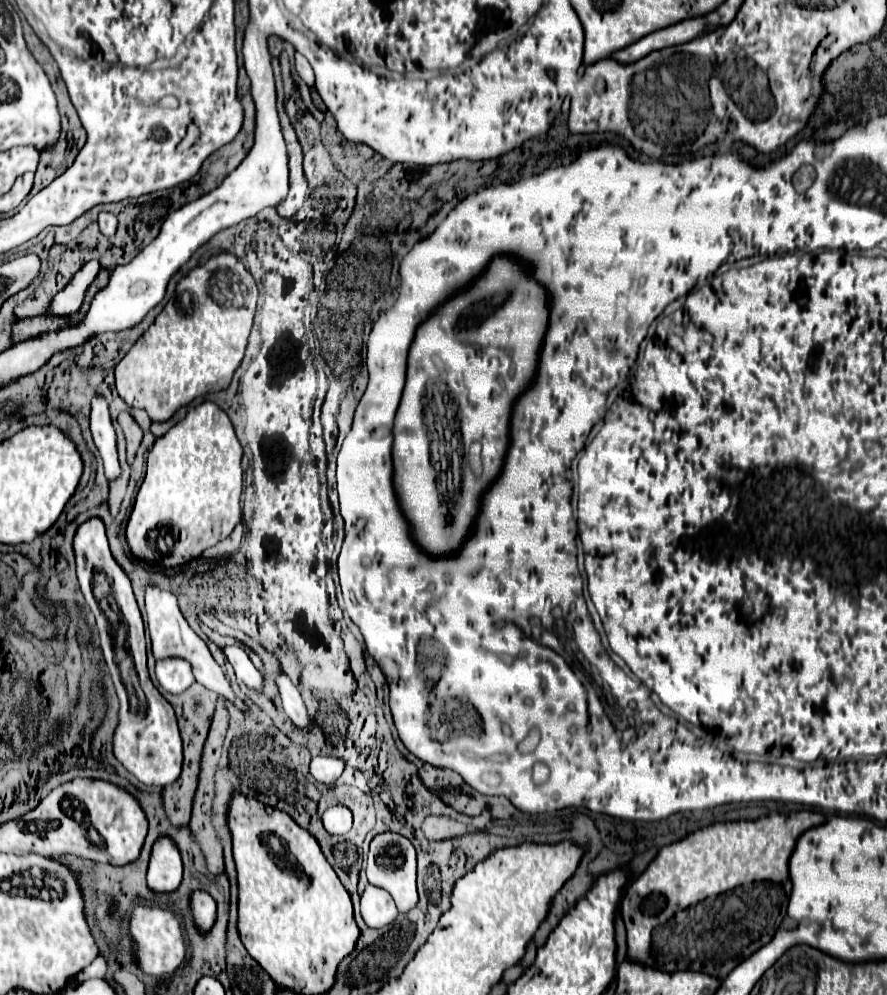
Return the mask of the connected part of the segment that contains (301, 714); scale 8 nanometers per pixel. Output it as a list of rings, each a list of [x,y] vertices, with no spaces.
[[[276,671],[276,673],[274,673],[274,683],[276,683],[276,687],[278,687],[284,713],[292,719],[292,723],[298,725],[298,727],[310,727],[310,719],[308,719],[308,715],[306,715],[304,701],[302,701],[302,697],[300,697],[298,689],[294,687],[294,683],[292,683],[282,671]]]

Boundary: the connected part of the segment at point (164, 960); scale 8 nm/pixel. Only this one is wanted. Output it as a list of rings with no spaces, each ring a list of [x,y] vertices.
[[[142,901],[136,903],[134,913],[132,913],[132,923],[130,923],[130,935],[132,935],[132,947],[138,957],[138,965],[148,975],[158,977],[158,975],[174,973],[186,957],[186,945],[184,945],[180,921],[176,913],[168,907],[148,905]]]

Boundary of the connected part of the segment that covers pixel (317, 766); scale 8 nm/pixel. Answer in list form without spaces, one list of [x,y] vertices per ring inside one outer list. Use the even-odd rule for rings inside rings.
[[[314,757],[310,763],[312,777],[320,783],[326,783],[326,785],[334,785],[336,779],[342,775],[342,771],[344,771],[344,761],[340,761],[340,759]]]

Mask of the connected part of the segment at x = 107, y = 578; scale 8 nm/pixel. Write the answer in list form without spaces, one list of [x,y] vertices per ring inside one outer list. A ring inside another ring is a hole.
[[[90,519],[80,525],[74,537],[74,553],[80,589],[96,617],[106,667],[120,699],[120,723],[113,736],[114,755],[141,783],[147,786],[169,785],[178,779],[182,769],[182,739],[176,715],[172,705],[150,681],[140,609],[128,575],[110,553],[104,523],[100,519]]]

